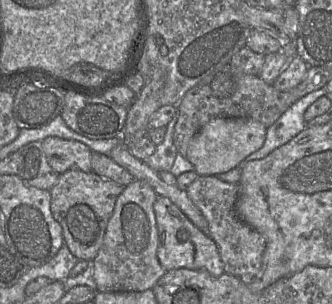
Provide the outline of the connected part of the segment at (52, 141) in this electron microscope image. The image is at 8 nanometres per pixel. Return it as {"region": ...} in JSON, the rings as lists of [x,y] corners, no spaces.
{"region":[[[48,136],[42,140],[43,150],[49,165],[59,174],[70,169],[91,172],[92,150],[76,140]]]}

